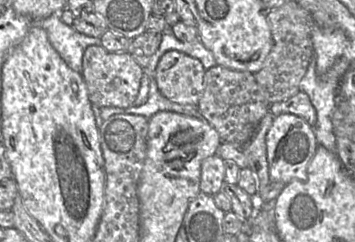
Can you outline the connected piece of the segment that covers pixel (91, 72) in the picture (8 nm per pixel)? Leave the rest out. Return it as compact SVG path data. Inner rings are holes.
M91 45L83 54L81 75L87 86L90 102L99 108L133 106L143 74L144 68L127 51L109 52L101 45Z

